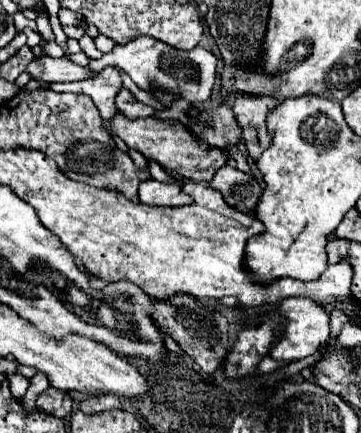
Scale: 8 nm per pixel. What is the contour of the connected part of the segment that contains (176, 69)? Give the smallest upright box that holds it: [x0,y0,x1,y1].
[88,36,217,104]

